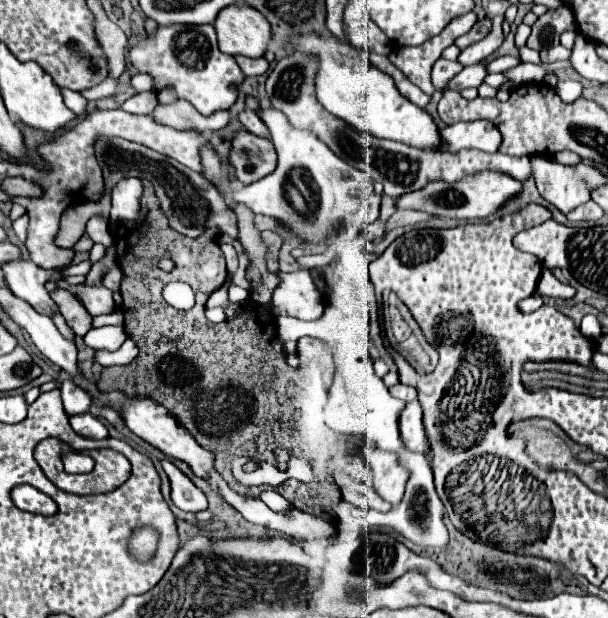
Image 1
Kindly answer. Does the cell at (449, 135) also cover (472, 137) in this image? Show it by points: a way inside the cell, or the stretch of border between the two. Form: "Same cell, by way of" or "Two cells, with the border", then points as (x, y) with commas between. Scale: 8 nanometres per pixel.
Same cell, by way of (461, 142)

